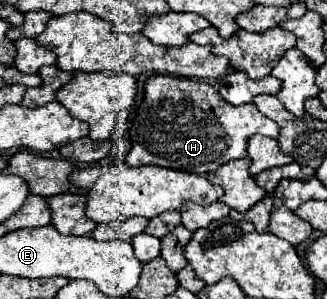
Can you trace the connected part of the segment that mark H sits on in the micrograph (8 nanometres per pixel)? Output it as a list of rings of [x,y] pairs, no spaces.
[[[154,74],[144,82],[144,98],[132,118],[130,126],[132,148],[126,156],[126,166],[154,164],[194,174],[208,174],[230,160],[244,158],[246,142],[252,134],[278,138],[278,126],[274,126],[274,122],[270,122],[270,118],[266,118],[264,114],[258,114],[254,104],[240,104],[240,106],[228,104],[208,82],[178,78],[170,74]]]

